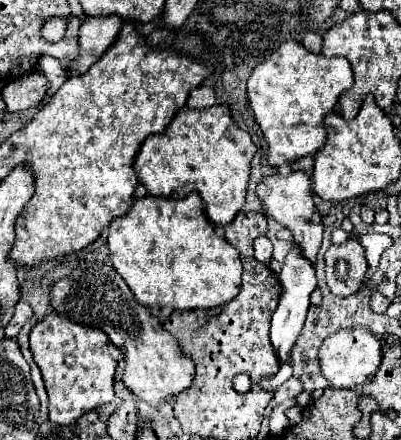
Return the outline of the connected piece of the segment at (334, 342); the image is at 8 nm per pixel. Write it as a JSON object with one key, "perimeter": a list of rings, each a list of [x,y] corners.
{"perimeter":[[[353,327],[353,329],[341,329],[339,333],[327,337],[319,349],[319,361],[321,361],[321,373],[327,377],[327,381],[333,387],[355,387],[361,383],[367,383],[375,377],[383,353],[381,353],[381,341],[365,327]]]}

